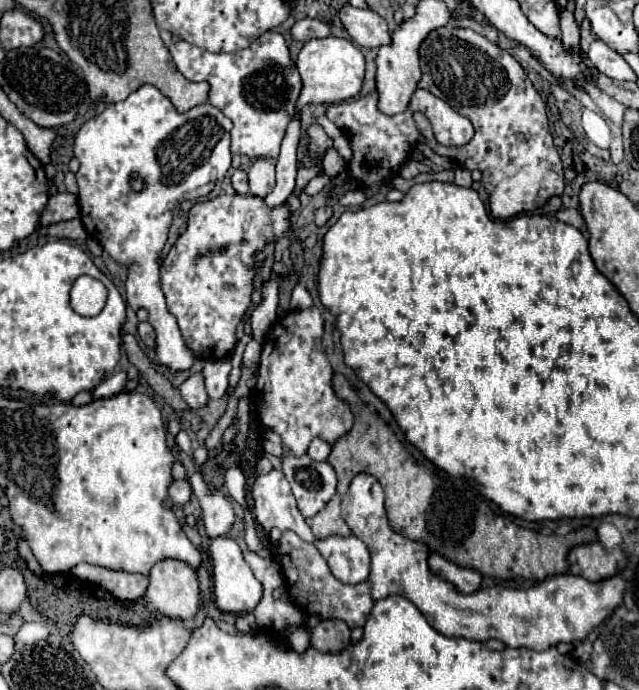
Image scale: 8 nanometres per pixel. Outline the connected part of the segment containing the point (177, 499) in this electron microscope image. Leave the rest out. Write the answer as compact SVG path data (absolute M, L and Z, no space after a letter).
M174 480L170 484L170 488L168 488L168 496L170 496L170 500L174 504L184 506L190 500L190 496L192 496L192 488L190 488L188 480Z

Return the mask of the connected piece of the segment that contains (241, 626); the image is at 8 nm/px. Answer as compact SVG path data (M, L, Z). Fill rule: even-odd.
M248 612L248 614L242 614L242 616L236 616L236 624L238 632L252 632L256 628L256 622L254 622L254 614Z

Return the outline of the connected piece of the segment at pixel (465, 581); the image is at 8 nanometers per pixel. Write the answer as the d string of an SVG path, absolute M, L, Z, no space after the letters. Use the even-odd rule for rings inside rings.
M430 552L428 556L428 566L434 574L438 574L442 580L450 582L460 594L472 594L480 588L482 576L476 570L470 568L460 568L454 562L448 562L444 558L440 558L440 554Z

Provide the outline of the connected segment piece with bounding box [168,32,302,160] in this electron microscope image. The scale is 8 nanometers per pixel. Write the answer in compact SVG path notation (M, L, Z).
M266 32L248 48L232 54L214 54L184 40L174 40L168 50L176 68L188 80L206 80L210 84L210 104L220 108L234 122L232 154L276 160L286 126L298 114L296 100L302 90L302 78L284 36L280 32Z

